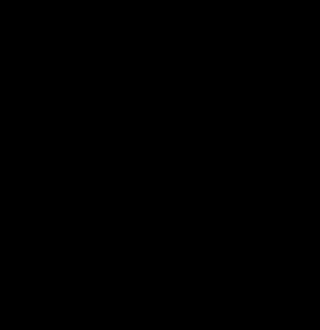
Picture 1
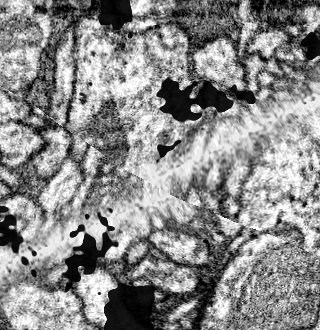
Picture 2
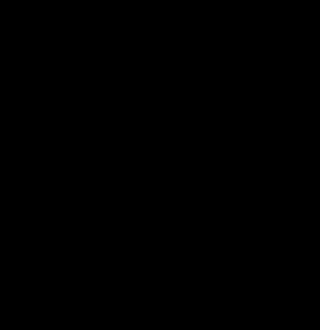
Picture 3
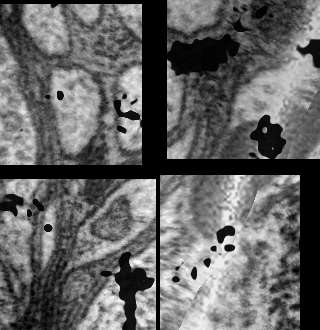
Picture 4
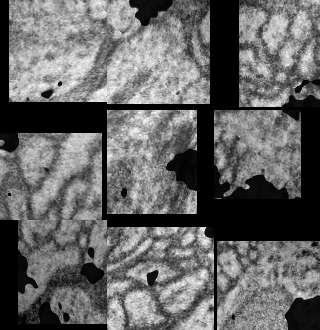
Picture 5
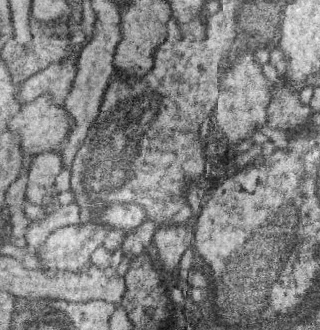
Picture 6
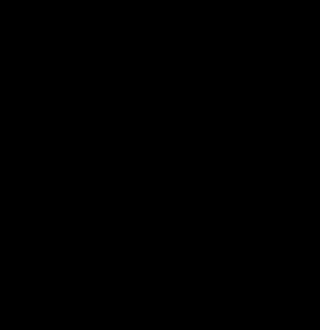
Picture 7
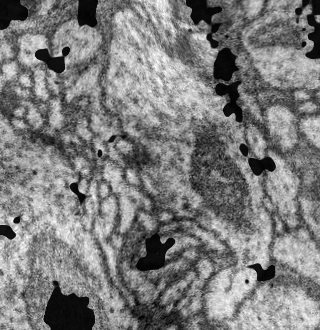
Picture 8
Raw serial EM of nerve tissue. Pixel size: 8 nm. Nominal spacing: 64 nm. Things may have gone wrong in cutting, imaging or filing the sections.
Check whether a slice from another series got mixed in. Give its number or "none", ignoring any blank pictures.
4

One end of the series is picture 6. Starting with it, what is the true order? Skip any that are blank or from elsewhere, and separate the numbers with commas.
6, 2, 8, 5

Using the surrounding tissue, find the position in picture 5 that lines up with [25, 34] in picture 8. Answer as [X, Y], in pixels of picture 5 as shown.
[286, 10]

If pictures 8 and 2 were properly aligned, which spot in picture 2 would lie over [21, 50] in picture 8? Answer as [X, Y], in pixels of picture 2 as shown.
[264, 52]

